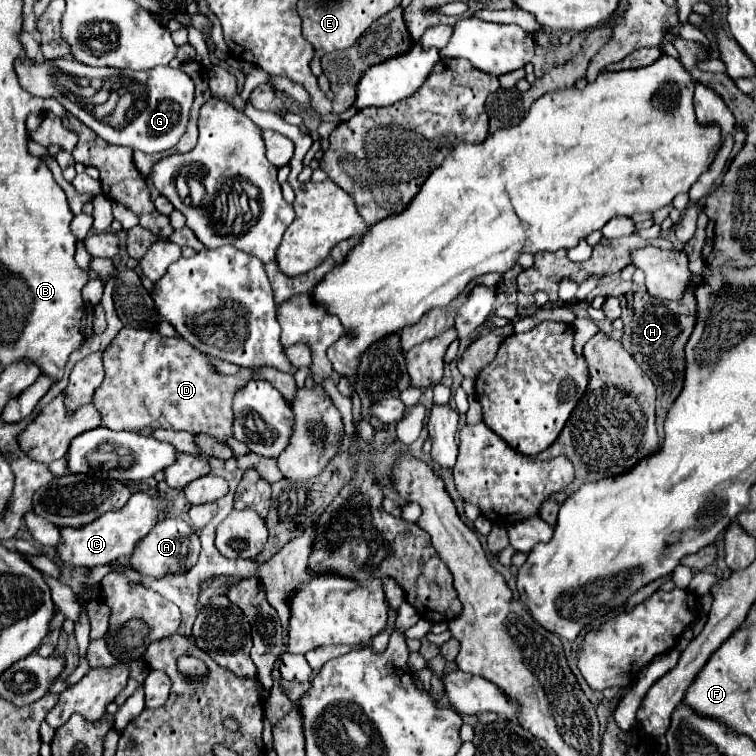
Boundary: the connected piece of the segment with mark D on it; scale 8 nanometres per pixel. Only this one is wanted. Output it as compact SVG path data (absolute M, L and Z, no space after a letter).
M124 327L116 335L116 339L104 349L104 369L106 377L96 389L92 401L102 415L104 427L114 431L138 431L150 425L152 429L176 429L194 435L208 433L222 443L226 443L226 439L232 435L232 397L240 387L246 385L246 379L236 375L220 375L204 359L204 355L196 351L190 343L184 343L184 339L168 339L156 331Z

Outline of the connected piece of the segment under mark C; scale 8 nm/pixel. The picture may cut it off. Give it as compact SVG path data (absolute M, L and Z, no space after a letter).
M134 493L120 511L108 511L84 527L62 527L56 553L64 565L86 569L124 559L124 555L132 555L132 547L136 547L136 543L144 539L148 531L158 523L158 511L162 511L166 505L168 501L154 499L146 493Z

